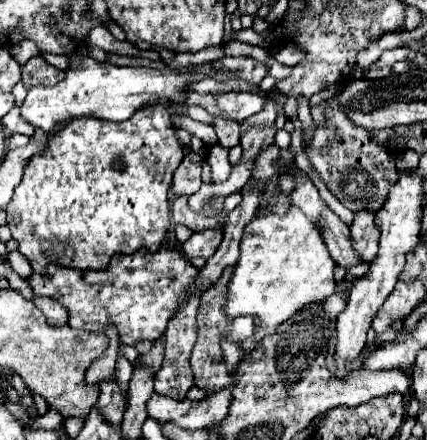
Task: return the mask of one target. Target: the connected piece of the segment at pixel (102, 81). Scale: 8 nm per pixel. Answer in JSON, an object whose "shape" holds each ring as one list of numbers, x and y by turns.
{"shape":[[77,52,66,55,71,62,69,70,65,72,65,78,55,84,55,86,35,86,27,92,27,98,19,106,21,118,29,122,35,128,41,128,45,132,53,132,55,126,61,122,69,122,79,116,93,116,99,120,109,120,109,122,121,122,137,110,137,106,145,106,145,102,181,102,181,92,187,90,187,84,193,84,201,80,203,76,211,76,213,68,211,64,199,64,195,66,195,76,189,74,177,74,175,70,153,70,153,68,143,68,143,66,115,66,107,62,97,62,91,56,79,56]]}

